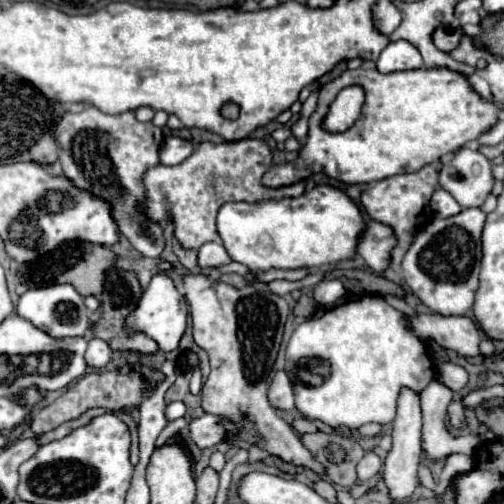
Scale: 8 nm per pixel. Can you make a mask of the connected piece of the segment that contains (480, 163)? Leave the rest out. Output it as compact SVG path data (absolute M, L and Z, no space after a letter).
M461 147L447 163L443 163L443 167L439 171L439 185L443 189L447 189L459 201L461 207L481 207L493 189L491 161L477 149Z

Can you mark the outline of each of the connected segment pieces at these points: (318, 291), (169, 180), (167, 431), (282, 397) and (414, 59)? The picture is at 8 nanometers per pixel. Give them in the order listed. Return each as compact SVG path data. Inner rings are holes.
M325 279L325 281L321 281L321 283L315 285L315 291L313 291L313 297L315 297L315 301L319 305L333 305L343 295L345 295L345 287L337 279Z
M241 139L237 143L201 143L193 155L175 165L163 167L157 165L147 173L145 187L149 199L145 203L145 213L153 217L153 207L157 207L157 199L165 199L165 211L175 221L175 237L181 241L185 249L201 247L203 243L217 239L215 231L215 215L217 209L227 201L265 201L265 199L283 199L297 197L305 191L305 181L269 189L261 185L261 175L271 167L271 151L259 139Z
M180 418L170 422L167 425L167 427L158 436L155 442L155 448L159 448L163 444L165 444L171 438L171 436L174 435L176 432L188 429L188 425L189 423L186 423L184 418Z
M283 371L275 373L271 385L269 385L269 391L267 391L267 399L271 403L271 407L275 409L283 409L283 411L289 411L295 407L295 399L293 399L293 389L289 385L289 379Z
M391 41L381 51L377 59L379 73L393 73L393 71L407 71L407 69L421 69L423 59L419 51L409 41Z

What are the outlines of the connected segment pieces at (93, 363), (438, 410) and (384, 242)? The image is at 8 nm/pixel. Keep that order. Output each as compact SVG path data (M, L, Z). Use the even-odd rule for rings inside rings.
M93 337L87 345L87 353L85 353L85 361L89 367L105 367L111 359L111 347L99 339L99 337Z
M433 379L427 389L421 393L421 409L423 409L423 449L429 459L441 459L453 453L469 453L473 455L481 441L473 435L451 437L447 429L447 407L453 399L453 391L447 389L441 381Z
M365 219L365 231L359 235L357 241L357 255L363 257L371 271L381 273L389 267L391 249L395 247L395 243L395 235L387 225Z

